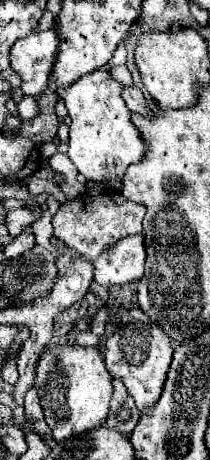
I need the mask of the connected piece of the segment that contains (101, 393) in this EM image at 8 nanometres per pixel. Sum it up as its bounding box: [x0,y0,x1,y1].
[37,344,111,444]

